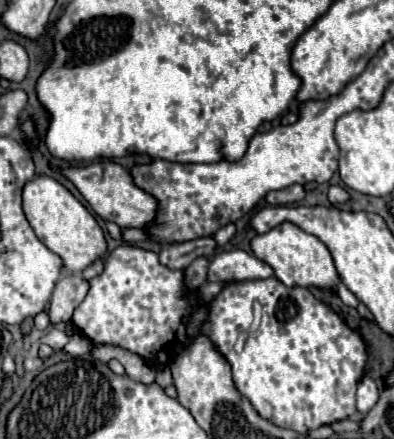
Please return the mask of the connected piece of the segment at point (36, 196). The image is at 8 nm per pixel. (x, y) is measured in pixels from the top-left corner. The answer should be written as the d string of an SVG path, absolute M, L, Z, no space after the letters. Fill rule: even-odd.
M36 174L30 182L26 182L22 188L22 210L38 240L62 256L64 268L68 272L82 272L106 252L106 240L94 216L58 180Z

